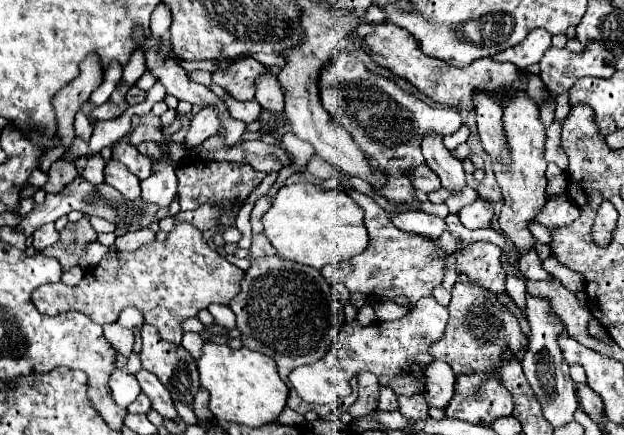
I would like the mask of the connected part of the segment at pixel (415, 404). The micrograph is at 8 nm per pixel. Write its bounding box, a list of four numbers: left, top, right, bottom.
[397,393,427,419]

